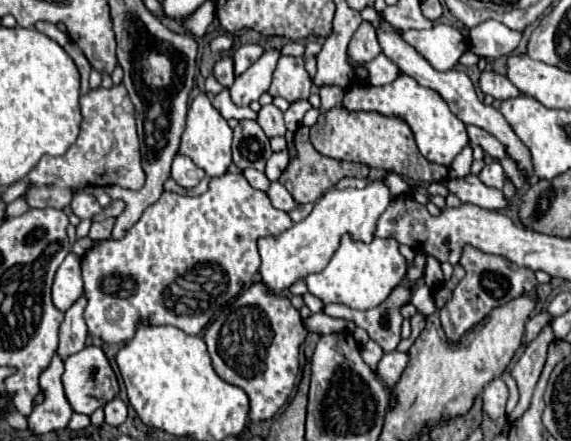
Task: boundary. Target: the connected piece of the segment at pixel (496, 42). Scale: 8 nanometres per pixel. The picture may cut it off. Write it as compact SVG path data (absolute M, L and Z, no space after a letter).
M483 21L469 31L469 49L487 59L507 57L517 49L521 37L523 31L509 29L499 21Z

